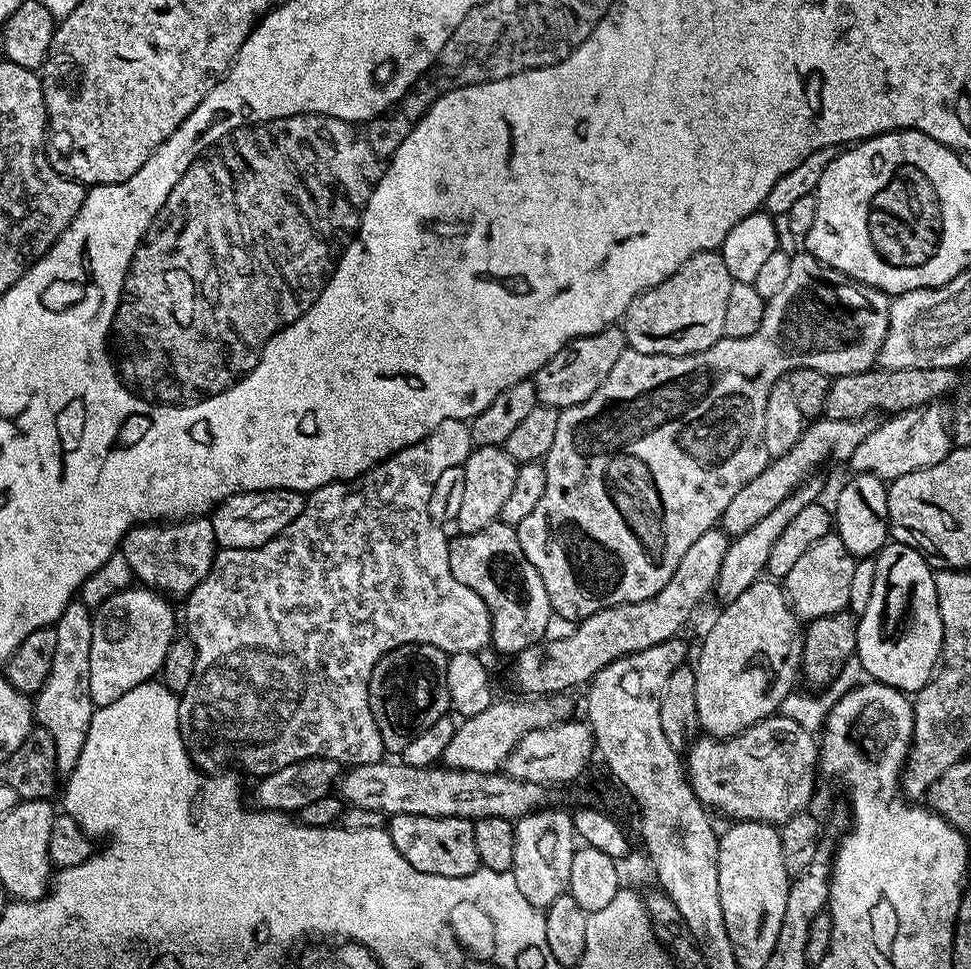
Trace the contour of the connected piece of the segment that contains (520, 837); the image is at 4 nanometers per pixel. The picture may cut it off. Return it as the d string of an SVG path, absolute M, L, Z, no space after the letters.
M552 807L525 811L525 816L515 821L511 873L514 882L518 882L518 891L533 902L547 902L569 891L571 866L578 849L576 832L572 829L572 812L559 812Z

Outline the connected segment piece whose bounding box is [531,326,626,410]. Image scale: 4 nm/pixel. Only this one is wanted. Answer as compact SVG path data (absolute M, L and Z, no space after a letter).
M620 326L603 328L598 330L598 334L579 336L577 340L570 341L531 377L536 387L537 401L561 410L578 406L578 402L586 402L586 398L590 398L590 394L594 394L594 390L606 382L610 369L614 367L614 362L618 362L625 347L624 330Z

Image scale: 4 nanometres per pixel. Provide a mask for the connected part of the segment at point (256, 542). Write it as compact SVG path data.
M272 488L269 492L235 492L211 513L217 545L226 549L254 549L265 545L302 512L305 499L305 493L285 488Z

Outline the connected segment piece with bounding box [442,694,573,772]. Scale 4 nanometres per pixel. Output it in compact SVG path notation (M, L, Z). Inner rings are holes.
M540 694L535 698L524 698L528 700L497 699L490 706L486 706L486 710L482 710L482 714L463 717L457 723L454 738L450 738L450 743L446 745L442 757L443 767L474 770L475 772L496 772L503 769L504 759L510 754L510 750L518 744L523 736L530 734L530 730L538 730L551 724L559 724L573 715L570 697L571 695L568 694Z

